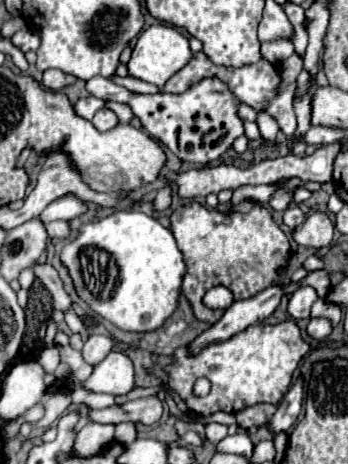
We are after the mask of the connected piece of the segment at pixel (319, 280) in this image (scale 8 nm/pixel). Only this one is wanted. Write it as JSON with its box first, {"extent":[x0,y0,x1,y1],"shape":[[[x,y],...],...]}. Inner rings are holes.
{"extent":[298,271,330,299],"shape":[[[312,271],[312,273],[308,273],[308,275],[306,275],[298,285],[302,285],[302,283],[314,287],[320,299],[324,299],[326,293],[330,291],[330,279],[328,279],[326,271]]]}

